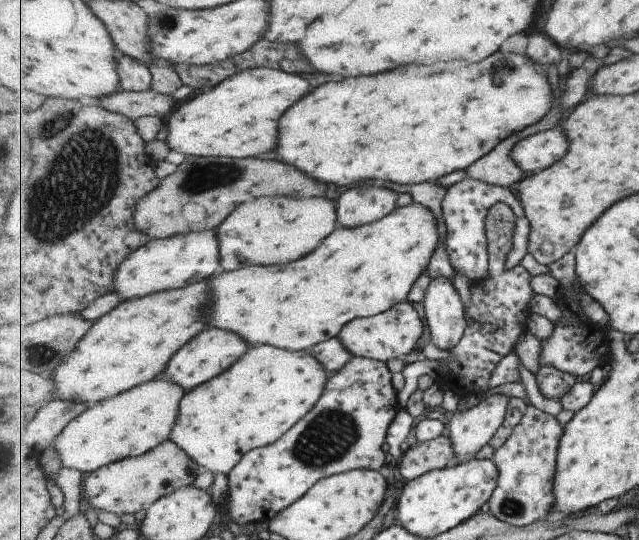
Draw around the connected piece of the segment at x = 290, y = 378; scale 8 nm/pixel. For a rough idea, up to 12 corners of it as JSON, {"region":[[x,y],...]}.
{"region":[[251,347],[187,392],[171,440],[228,476],[325,392],[310,351]]}

